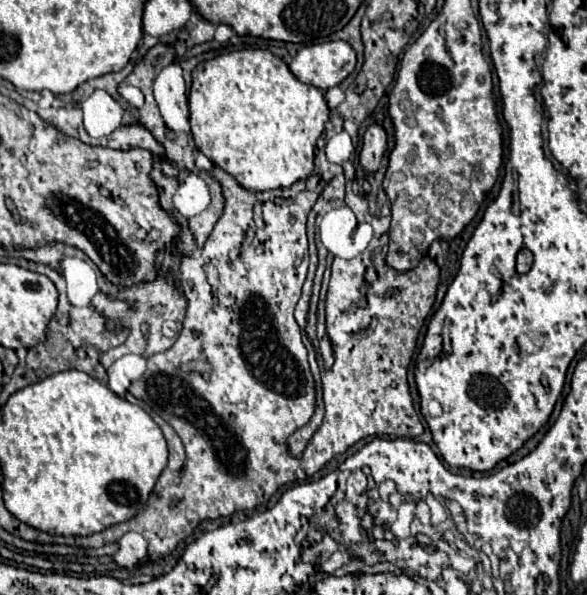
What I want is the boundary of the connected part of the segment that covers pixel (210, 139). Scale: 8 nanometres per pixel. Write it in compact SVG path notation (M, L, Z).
M237 50L201 62L193 70L191 80L189 122L195 146L215 166L231 174L245 190L263 192L291 186L313 172L315 146L329 120L325 92L299 82L281 58L273 56L269 50Z

